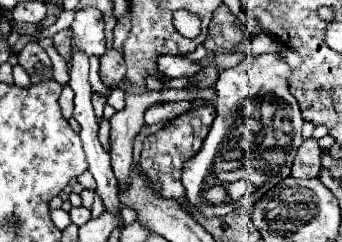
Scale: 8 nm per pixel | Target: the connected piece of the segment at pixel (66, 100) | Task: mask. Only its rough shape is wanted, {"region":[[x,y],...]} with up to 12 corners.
{"region":[[63,87],[59,107],[63,117],[73,115],[73,89]]}

